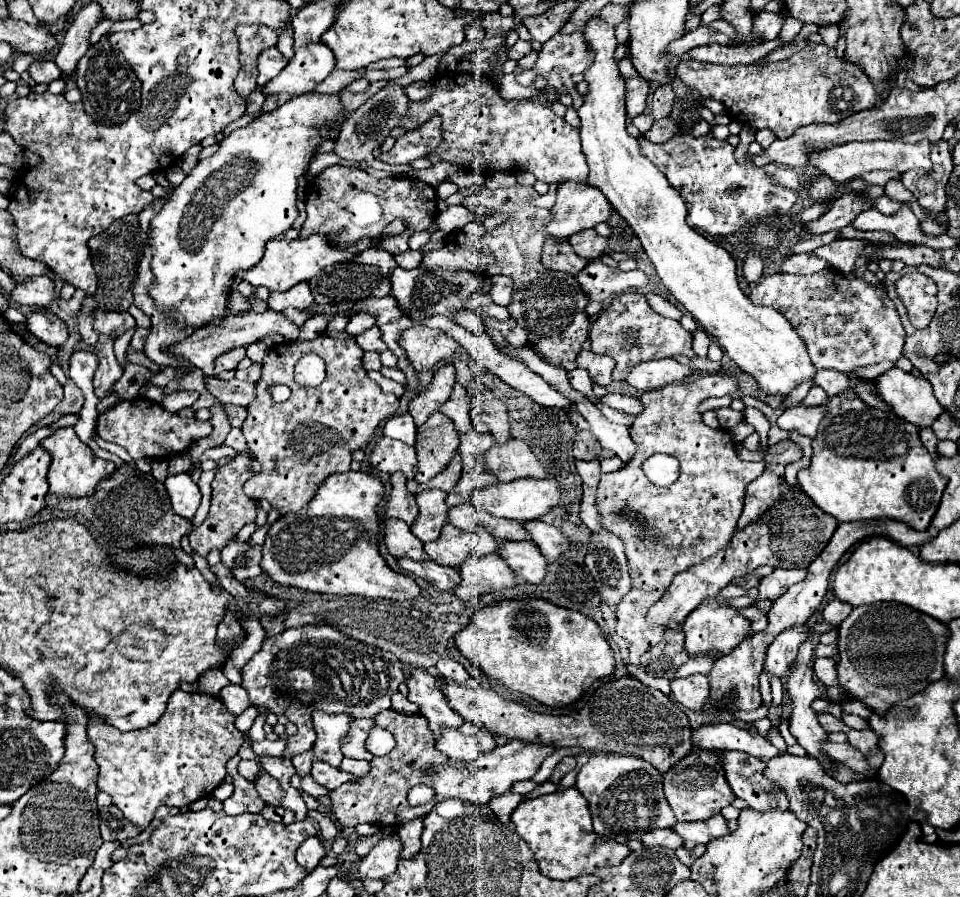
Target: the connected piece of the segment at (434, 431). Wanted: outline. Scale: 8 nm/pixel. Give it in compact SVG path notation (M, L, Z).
M437 411L427 419L427 423L423 423L423 427L417 427L415 453L419 465L413 479L417 483L433 479L439 471L447 467L457 447L459 447L459 437L453 421Z

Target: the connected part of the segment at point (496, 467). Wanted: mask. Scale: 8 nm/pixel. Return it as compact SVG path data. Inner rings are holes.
M509 439L503 445L491 447L483 455L483 463L503 483L521 477L553 479L553 475L537 461L537 457L531 453L527 443L523 443L521 439Z

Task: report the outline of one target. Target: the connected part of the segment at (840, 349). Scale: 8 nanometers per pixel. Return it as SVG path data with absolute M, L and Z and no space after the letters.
M835 269L803 277L777 273L751 285L751 301L781 311L803 339L811 363L817 369L851 373L857 367L885 359L897 361L903 353L905 331L893 301L883 287L875 287L865 279L847 279Z

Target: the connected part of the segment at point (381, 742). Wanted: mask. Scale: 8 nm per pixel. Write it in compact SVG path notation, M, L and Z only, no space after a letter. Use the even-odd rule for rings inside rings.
M382 728L371 730L367 740L367 750L375 756L384 756L389 753L396 745L395 739L389 731Z

